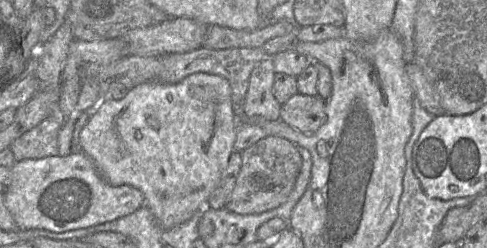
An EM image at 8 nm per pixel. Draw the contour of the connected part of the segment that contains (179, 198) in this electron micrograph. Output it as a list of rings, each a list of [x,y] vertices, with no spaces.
[[[198,72],[175,84],[155,79],[138,84],[120,100],[103,98],[90,112],[89,120],[80,131],[79,141],[82,152],[91,159],[108,184],[126,184],[140,190],[144,195],[144,205],[163,228],[171,229],[207,207],[207,200],[217,187],[233,152],[237,119],[228,80]]]

